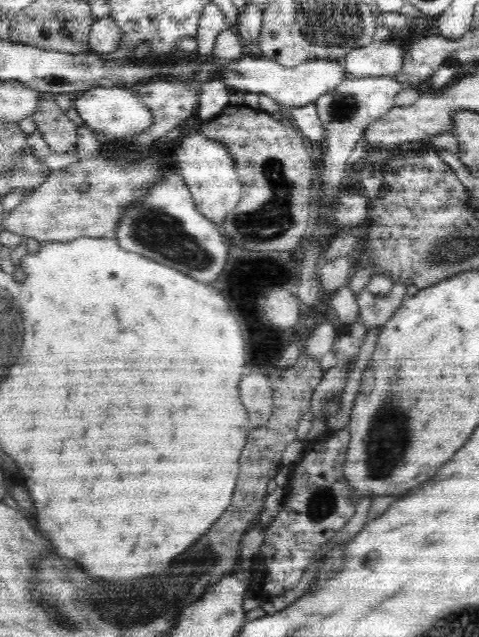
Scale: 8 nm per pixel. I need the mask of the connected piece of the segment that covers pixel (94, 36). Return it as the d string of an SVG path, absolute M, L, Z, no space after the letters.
M111 17L97 18L89 35L90 52L110 54L120 48L122 42L121 30Z

